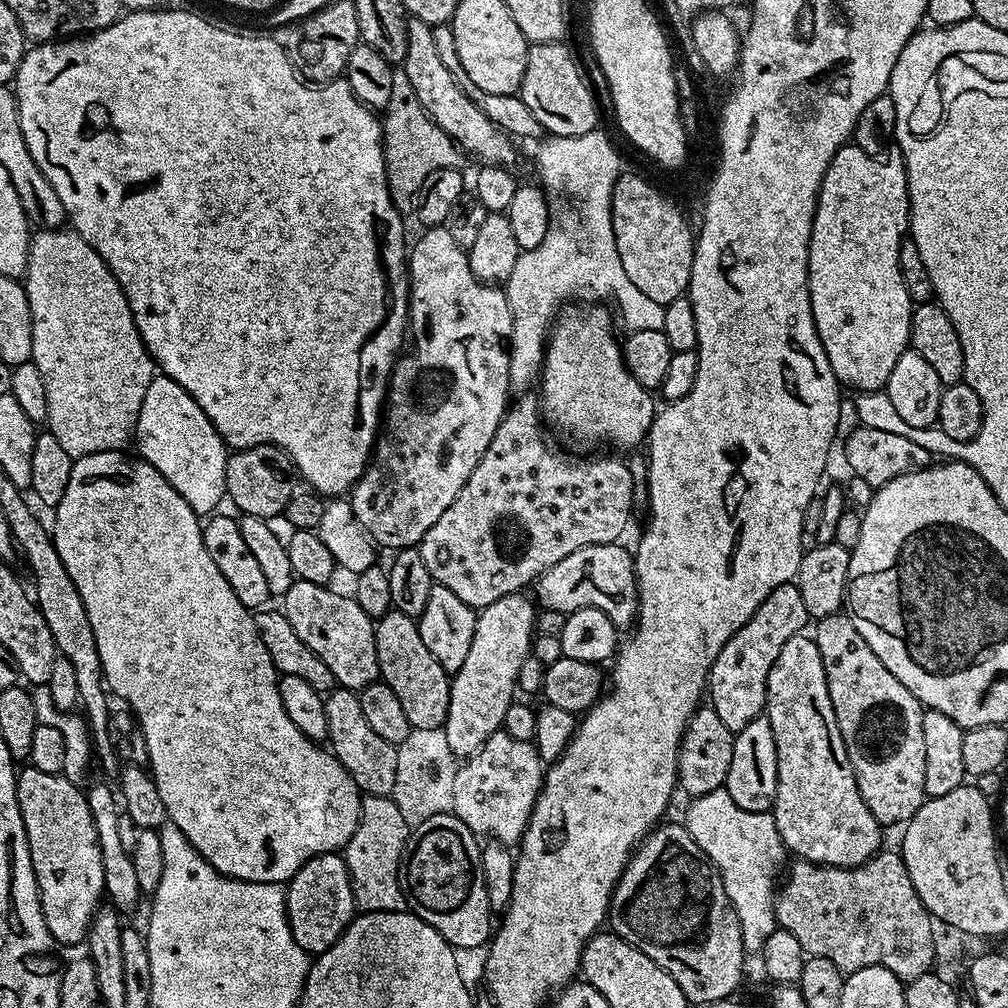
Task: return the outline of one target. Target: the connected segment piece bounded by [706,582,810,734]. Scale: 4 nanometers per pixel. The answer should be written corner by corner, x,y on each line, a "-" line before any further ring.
789,582
775,588
764,599
762,606
758,606
758,610
754,610
751,618
730,638
730,642
726,642
726,646
722,646
718,658
714,658
714,666
708,672
706,696
707,699
712,699
709,700
710,706
733,734
740,732
746,726
750,726
750,722
754,722
754,718
758,718
765,711
768,703
770,666
774,666
782,646
786,646
786,642
790,638
801,635
807,629
804,628
807,624
809,627
810,617
806,606
802,603
802,594
798,594
795,583

